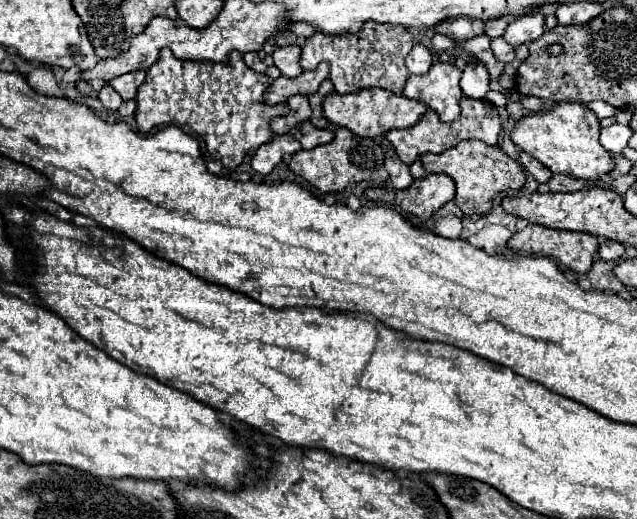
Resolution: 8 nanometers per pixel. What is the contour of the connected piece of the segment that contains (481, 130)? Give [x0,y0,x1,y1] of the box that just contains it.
[386,98,500,164]

